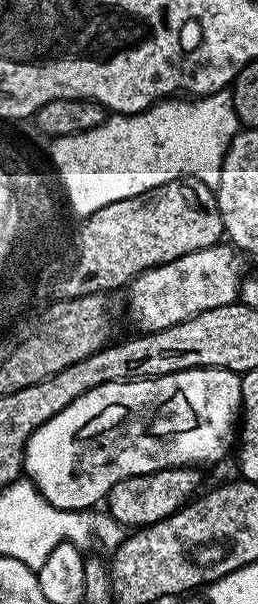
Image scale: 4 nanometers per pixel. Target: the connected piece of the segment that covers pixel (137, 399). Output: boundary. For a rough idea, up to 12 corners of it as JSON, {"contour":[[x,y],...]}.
{"contour":[[241,375],[104,383],[25,442],[59,511],[119,481],[217,463]]}

